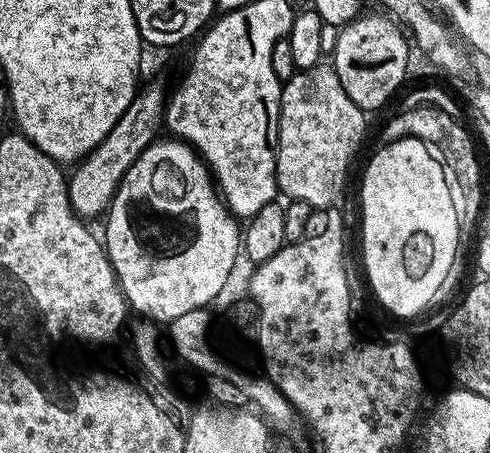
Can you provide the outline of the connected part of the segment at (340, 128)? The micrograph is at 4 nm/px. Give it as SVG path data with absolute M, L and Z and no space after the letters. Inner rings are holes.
M328 62L316 63L314 67L298 69L290 79L284 80L281 88L281 108L279 109L279 133L277 134L277 189L282 196L286 195L286 200L298 199L299 201L309 202L314 209L320 207L328 208L333 198L341 191L341 186L345 183L345 174L349 171L349 162L353 159L353 154L357 151L357 146L361 143L361 138L365 135L366 112L362 111L351 97L347 97L347 89L343 89L343 84L339 82L339 73Z

